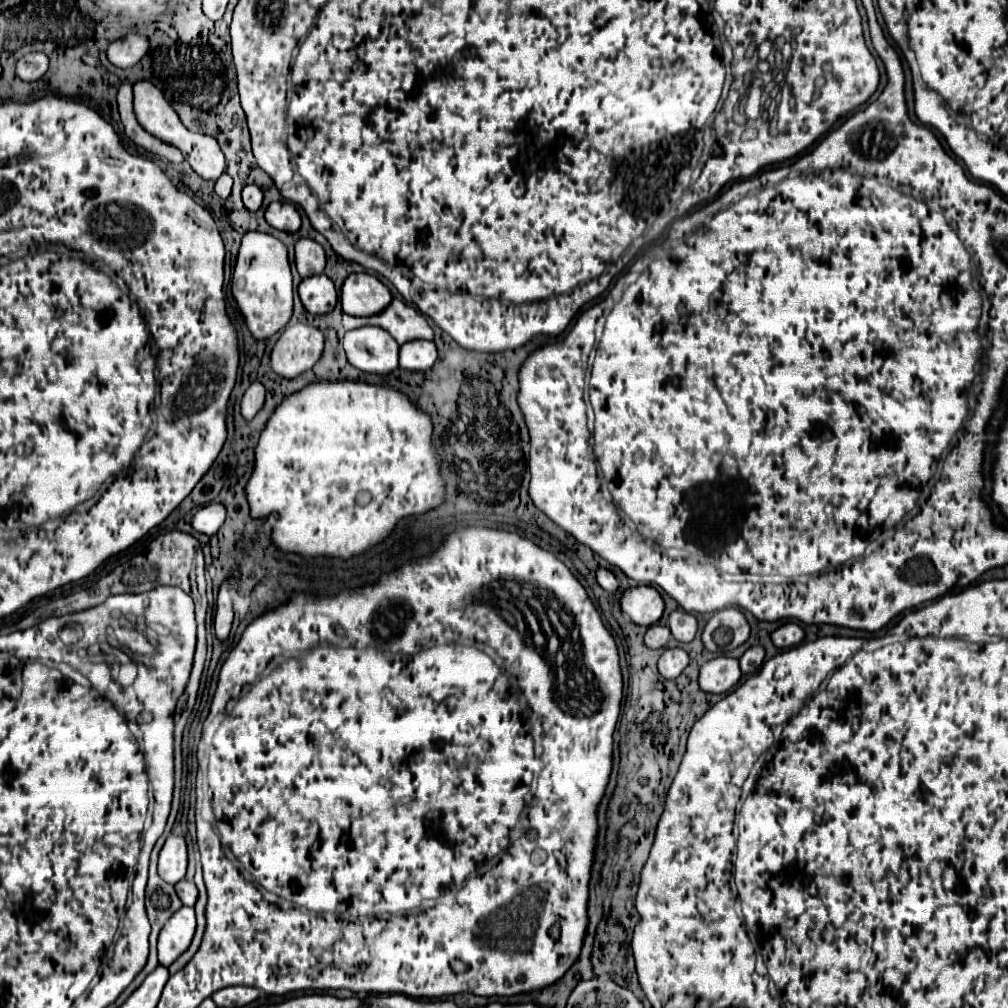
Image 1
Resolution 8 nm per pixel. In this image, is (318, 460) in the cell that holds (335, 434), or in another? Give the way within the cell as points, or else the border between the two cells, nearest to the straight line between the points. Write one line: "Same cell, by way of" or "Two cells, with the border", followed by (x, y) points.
Same cell, by way of (326, 447)

